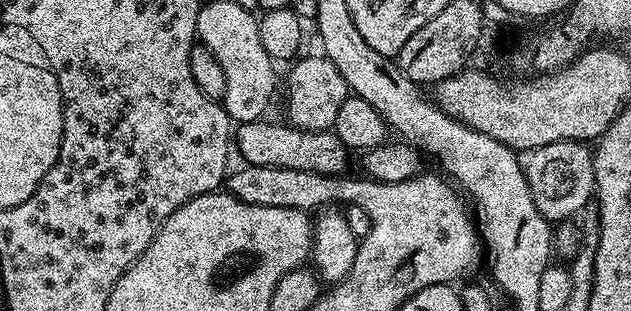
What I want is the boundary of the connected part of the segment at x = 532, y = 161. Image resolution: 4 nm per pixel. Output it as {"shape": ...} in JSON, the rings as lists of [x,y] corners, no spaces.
{"shape":[[[560,141],[532,150],[528,154],[529,165],[524,166],[525,178],[529,180],[529,190],[539,209],[551,223],[569,219],[585,204],[590,204],[595,193],[593,184],[593,153],[588,144],[580,141]]]}

